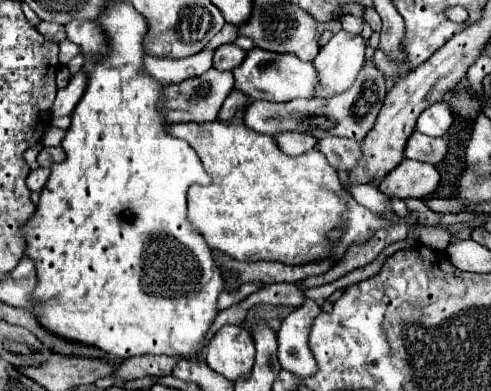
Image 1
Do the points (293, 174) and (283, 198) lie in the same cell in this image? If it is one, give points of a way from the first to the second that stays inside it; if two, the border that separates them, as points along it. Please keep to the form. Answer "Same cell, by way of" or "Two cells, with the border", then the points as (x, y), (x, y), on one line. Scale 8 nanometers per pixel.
Same cell, by way of (289, 186)

